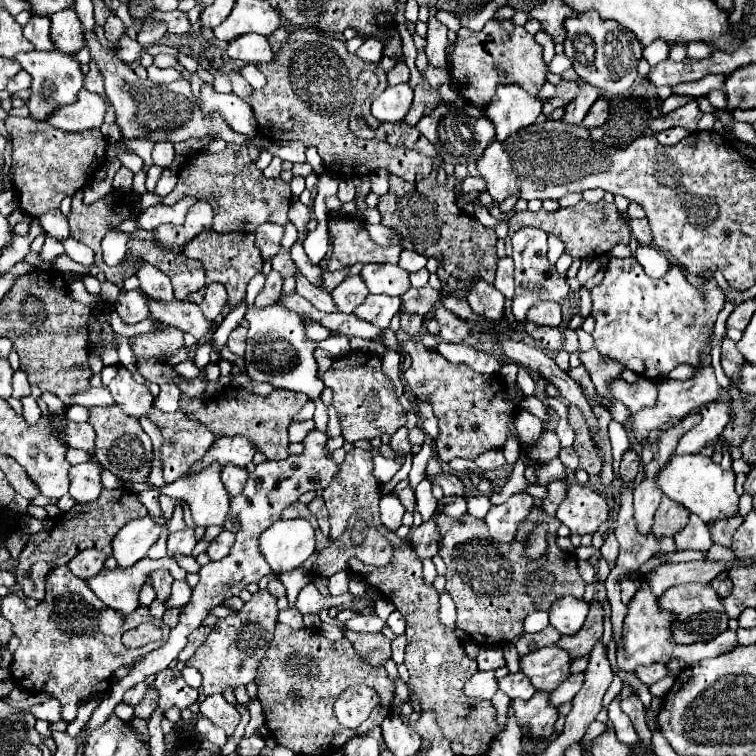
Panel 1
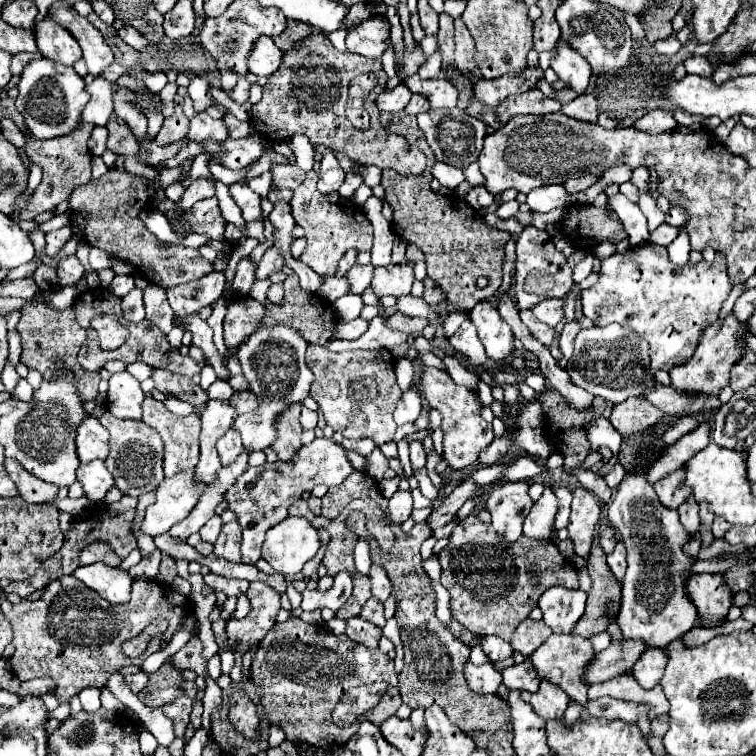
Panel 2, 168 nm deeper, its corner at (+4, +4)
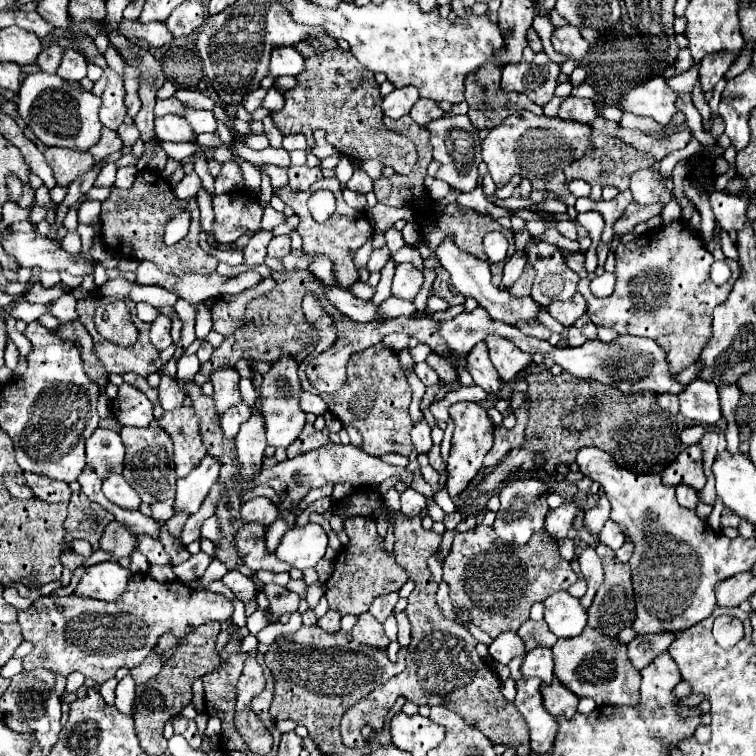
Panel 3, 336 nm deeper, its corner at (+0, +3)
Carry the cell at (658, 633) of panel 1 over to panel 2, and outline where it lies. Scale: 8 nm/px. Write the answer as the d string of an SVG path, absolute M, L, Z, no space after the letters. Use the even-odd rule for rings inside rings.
M628 475L608 507L610 523L620 531L628 551L628 569L622 581L622 603L618 625L628 639L640 639L650 649L666 649L670 641L690 631L696 623L696 609L684 595L686 571L692 563L682 553L682 545L690 539L678 519L678 511L666 509L642 475Z

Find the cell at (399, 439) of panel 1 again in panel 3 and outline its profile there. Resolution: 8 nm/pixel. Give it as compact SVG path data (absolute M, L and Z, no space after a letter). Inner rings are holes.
M426 362L416 364L416 366L414 366L414 370L416 370L418 378L420 378L420 380L422 380L426 386L432 386L432 384L438 384L438 382L440 382L440 378L438 378L436 370L434 370L432 366L428 366Z

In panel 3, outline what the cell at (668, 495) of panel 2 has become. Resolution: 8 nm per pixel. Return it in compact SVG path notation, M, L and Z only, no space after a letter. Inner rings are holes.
M694 444L680 452L680 456L662 472L662 480L668 486L688 484L694 490L702 490L706 476L702 470L702 446Z

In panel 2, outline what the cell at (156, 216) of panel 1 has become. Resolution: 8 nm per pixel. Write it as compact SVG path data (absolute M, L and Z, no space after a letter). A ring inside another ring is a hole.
M196 179L190 183L190 187L184 191L182 199L178 201L178 207L182 211L188 211L188 207L192 207L196 201L206 199L206 197L214 197L214 183L210 179Z

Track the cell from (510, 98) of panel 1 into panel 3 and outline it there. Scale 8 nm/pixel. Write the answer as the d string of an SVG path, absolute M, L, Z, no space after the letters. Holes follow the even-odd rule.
M546 52L534 54L532 62L506 64L502 70L500 86L526 94L534 104L544 106L552 100L560 76L560 62L550 60Z

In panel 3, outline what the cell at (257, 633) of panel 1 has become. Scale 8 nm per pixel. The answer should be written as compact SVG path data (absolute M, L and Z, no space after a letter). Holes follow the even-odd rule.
M266 584L264 592L268 594L270 600L270 612L274 618L280 618L286 612L294 612L300 606L300 596L296 592L290 592L278 584Z

